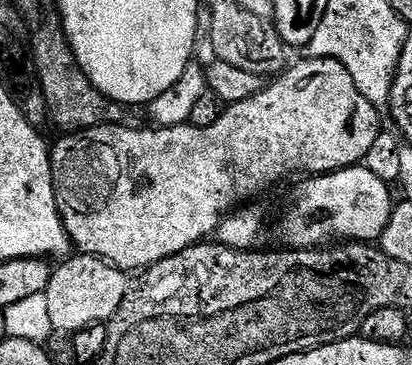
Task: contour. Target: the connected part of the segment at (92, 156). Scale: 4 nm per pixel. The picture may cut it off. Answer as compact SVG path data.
M310 57L306 61L298 61L289 66L281 75L275 76L260 92L252 95L252 99L244 99L244 103L226 105L220 119L212 123L212 127L196 127L192 124L168 125L165 127L149 127L150 129L129 129L126 125L110 125L103 123L91 129L80 129L76 133L62 135L58 142L53 142L50 151L50 166L54 180L54 194L58 214L66 225L66 233L70 237L71 246L79 254L90 253L93 257L101 257L110 265L123 271L151 269L160 259L168 259L188 247L205 242L209 235L217 234L218 224L222 218L233 213L243 203L255 200L257 193L273 187L277 181L285 179L289 173L299 169L305 175L321 175L334 173L338 169L349 169L351 165L361 165L368 155L368 147L376 143L380 126L378 126L379 110L368 99L360 95L353 82L352 75L344 63L327 57Z

